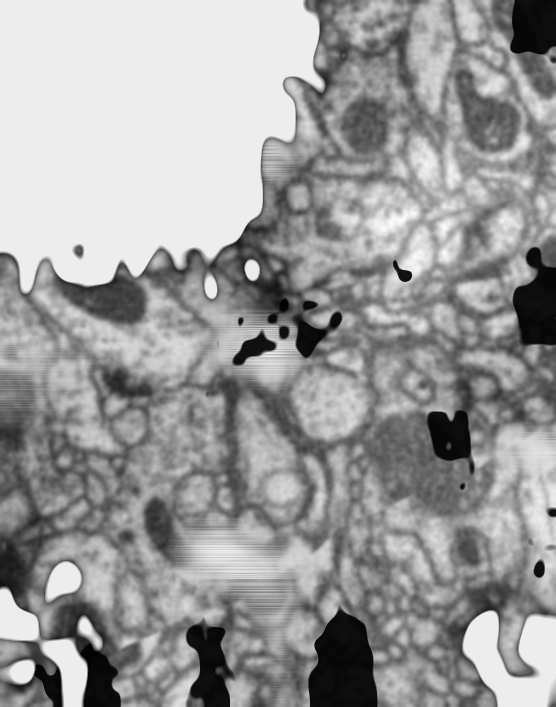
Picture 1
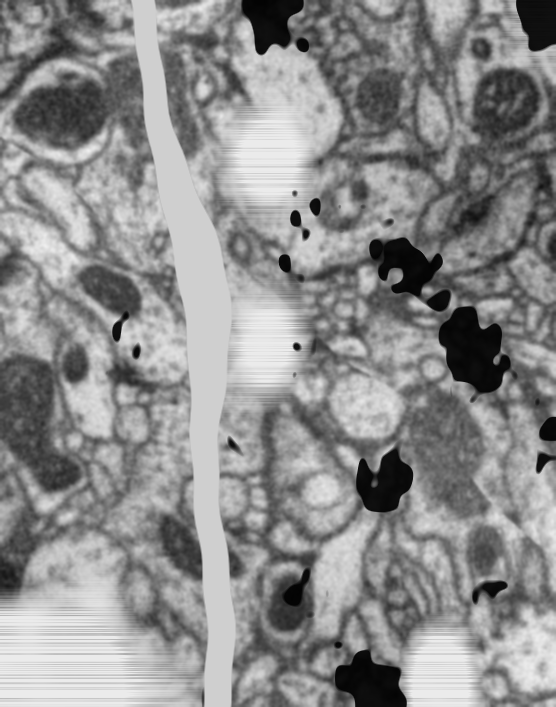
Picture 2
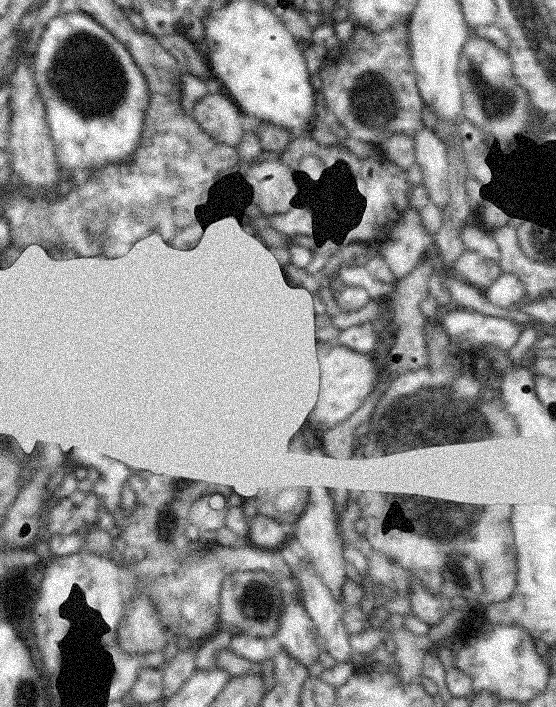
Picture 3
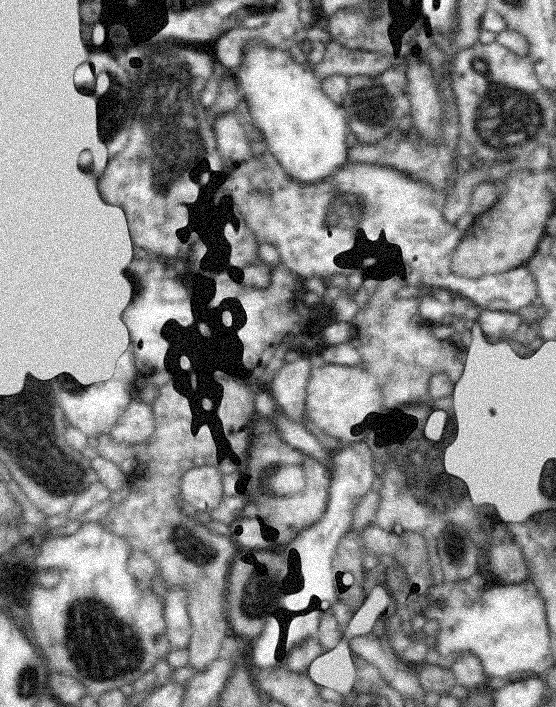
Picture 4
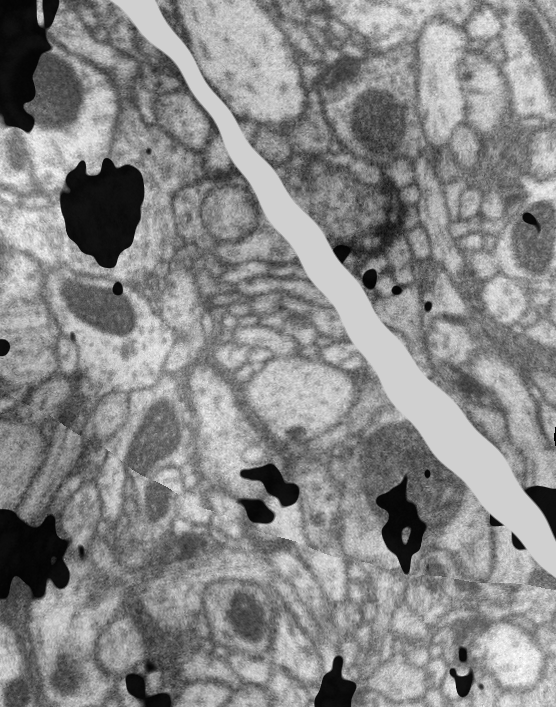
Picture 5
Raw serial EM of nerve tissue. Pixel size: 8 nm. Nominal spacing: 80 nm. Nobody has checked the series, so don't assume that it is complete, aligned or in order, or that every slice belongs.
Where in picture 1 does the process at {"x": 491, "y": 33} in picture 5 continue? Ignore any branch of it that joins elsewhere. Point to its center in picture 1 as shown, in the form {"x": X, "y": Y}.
{"x": 471, "y": 25}

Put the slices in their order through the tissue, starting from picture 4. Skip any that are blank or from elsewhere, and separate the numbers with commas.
4, 2, 1, 3, 5

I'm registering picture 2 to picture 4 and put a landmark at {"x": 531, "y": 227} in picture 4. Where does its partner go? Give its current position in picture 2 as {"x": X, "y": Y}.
{"x": 523, "y": 217}

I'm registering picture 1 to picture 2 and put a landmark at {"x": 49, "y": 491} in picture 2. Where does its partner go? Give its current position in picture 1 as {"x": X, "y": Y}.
{"x": 47, "y": 498}

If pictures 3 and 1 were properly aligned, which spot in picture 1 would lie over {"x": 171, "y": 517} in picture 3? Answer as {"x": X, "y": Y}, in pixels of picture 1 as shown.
{"x": 160, "y": 497}

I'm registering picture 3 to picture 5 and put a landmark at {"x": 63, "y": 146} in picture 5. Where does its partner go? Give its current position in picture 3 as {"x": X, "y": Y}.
{"x": 94, "y": 129}

